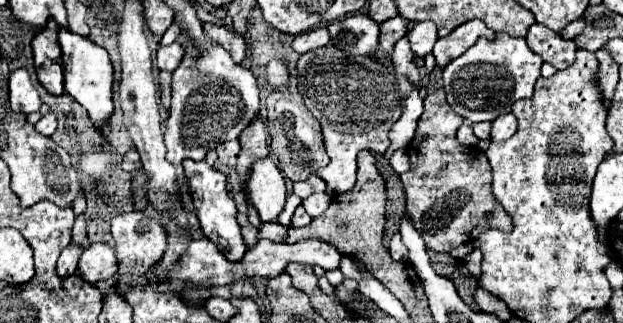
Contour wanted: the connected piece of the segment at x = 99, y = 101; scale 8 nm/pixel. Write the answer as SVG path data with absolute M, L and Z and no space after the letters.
M65 28L59 30L59 44L63 50L63 74L65 74L65 92L73 96L89 114L89 120L97 132L109 124L113 116L113 64L105 48L89 42L85 36L73 34Z

